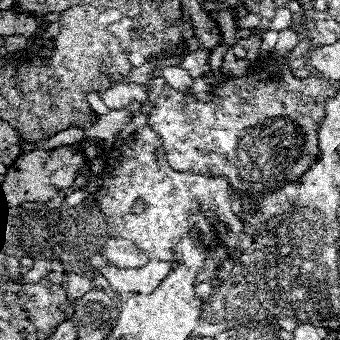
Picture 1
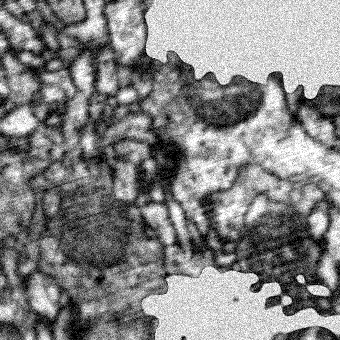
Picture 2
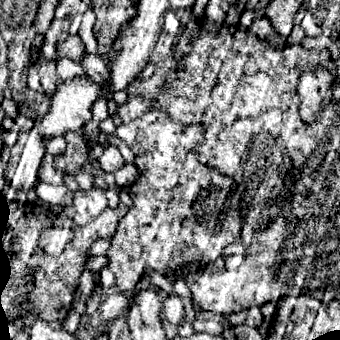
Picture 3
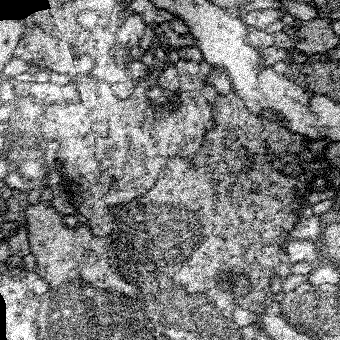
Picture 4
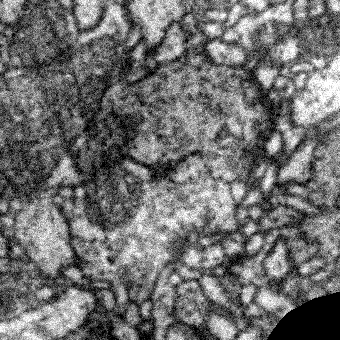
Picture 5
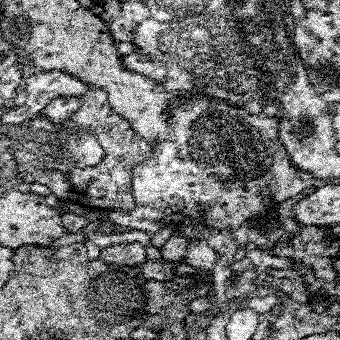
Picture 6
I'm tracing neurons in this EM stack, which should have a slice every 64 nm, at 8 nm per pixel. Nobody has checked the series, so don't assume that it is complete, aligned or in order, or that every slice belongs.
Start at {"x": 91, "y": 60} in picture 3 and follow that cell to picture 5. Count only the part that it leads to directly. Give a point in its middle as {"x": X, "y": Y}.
{"x": 281, "y": 218}

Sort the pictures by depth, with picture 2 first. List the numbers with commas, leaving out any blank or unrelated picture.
2, 6, 1, 5, 3, 4

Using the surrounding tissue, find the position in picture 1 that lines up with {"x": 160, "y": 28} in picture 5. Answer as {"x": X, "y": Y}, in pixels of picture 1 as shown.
{"x": 167, "y": 292}

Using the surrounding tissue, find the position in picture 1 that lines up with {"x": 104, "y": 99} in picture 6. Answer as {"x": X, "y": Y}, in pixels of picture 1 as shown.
{"x": 173, "y": 248}

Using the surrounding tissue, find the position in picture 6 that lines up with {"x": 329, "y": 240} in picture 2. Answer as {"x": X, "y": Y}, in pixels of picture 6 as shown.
{"x": 44, "y": 97}

